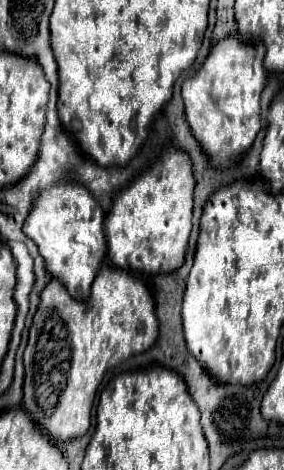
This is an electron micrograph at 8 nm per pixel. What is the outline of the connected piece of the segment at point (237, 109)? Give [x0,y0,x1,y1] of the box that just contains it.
[182,34,264,166]

